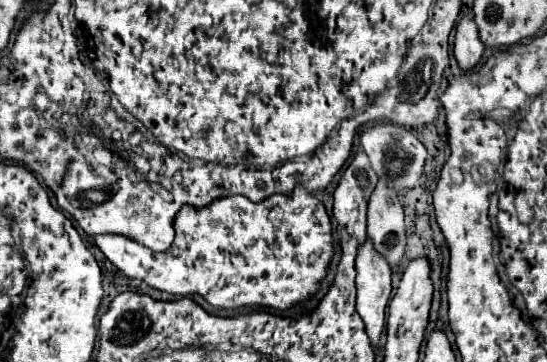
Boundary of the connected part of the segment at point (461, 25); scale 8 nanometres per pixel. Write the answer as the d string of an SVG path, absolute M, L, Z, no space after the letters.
M462 17L456 25L456 37L454 37L454 57L458 61L458 67L464 71L472 71L482 59L482 53L484 45L480 41L474 19Z

